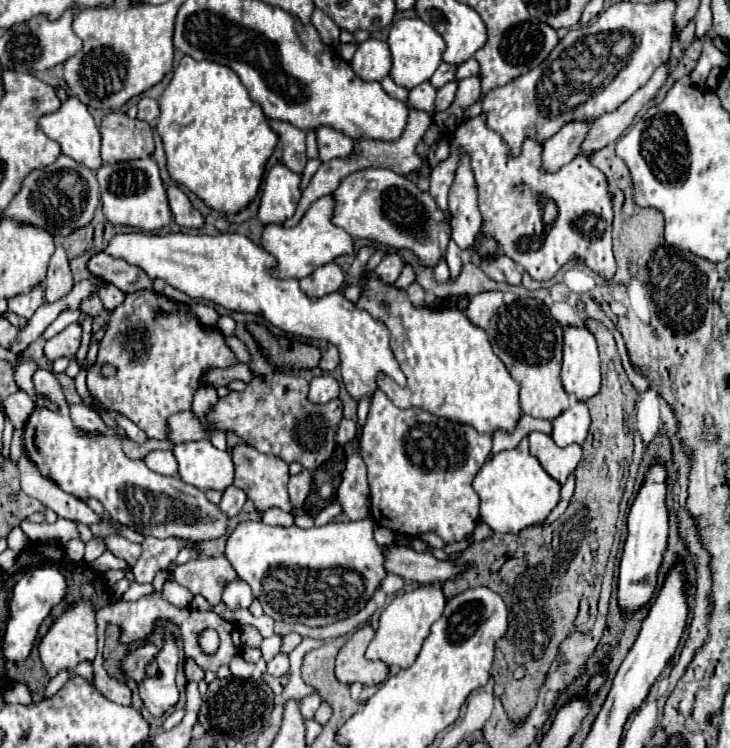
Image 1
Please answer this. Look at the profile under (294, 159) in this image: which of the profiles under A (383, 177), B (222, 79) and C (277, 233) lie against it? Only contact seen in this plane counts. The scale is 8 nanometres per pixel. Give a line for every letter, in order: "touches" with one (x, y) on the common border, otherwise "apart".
A: apart
B: touches (273, 130)
C: apart

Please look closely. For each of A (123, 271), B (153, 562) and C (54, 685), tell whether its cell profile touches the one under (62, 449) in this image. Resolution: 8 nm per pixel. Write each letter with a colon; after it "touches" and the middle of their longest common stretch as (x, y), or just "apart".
A: apart
B: touches (166, 538)
C: apart

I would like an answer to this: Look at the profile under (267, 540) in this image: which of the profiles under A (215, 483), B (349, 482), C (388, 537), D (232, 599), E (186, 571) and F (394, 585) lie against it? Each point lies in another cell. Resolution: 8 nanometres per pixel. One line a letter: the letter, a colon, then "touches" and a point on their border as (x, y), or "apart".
A: apart
B: touches (355, 521)
C: touches (376, 539)
D: touches (248, 586)
E: touches (231, 565)
F: touches (381, 582)

